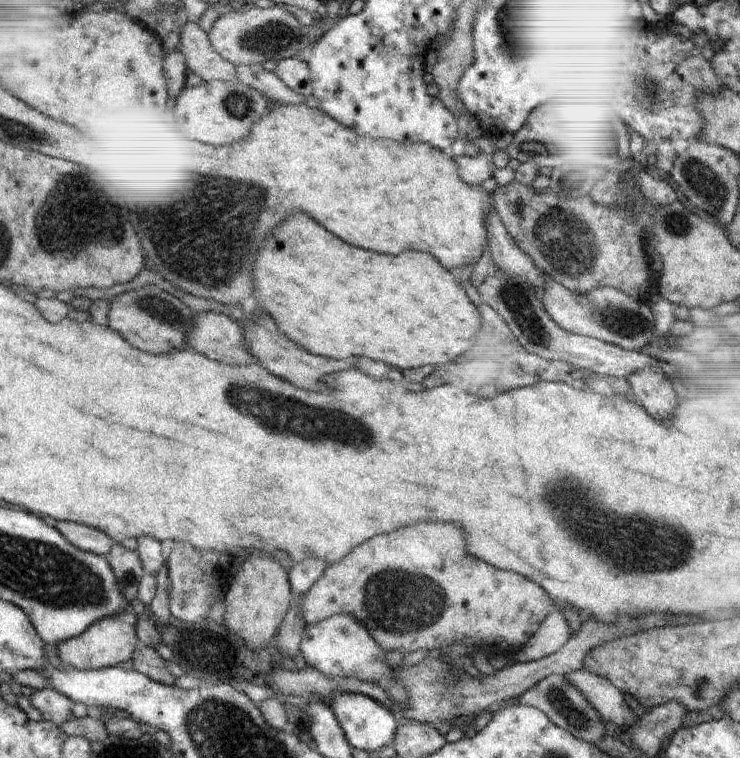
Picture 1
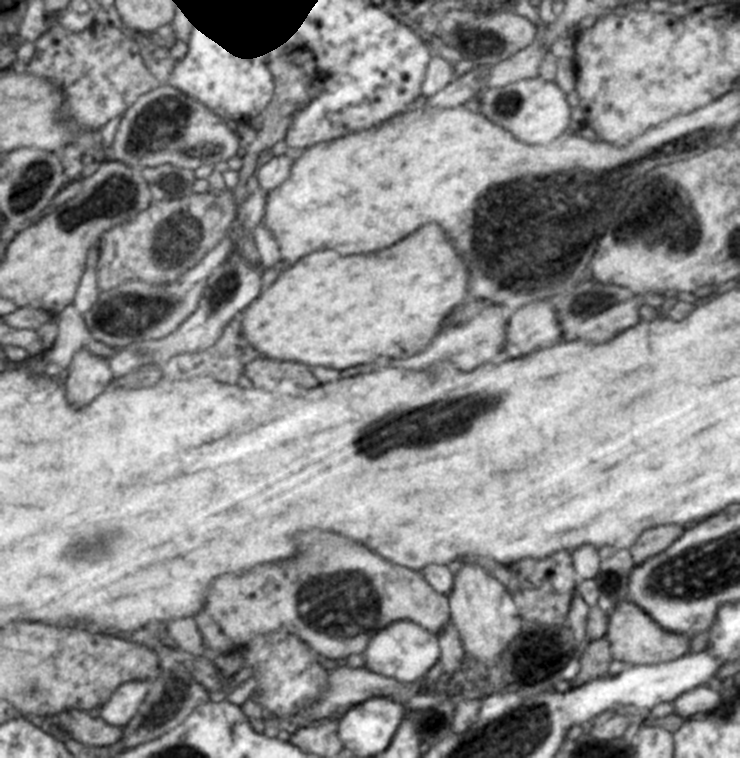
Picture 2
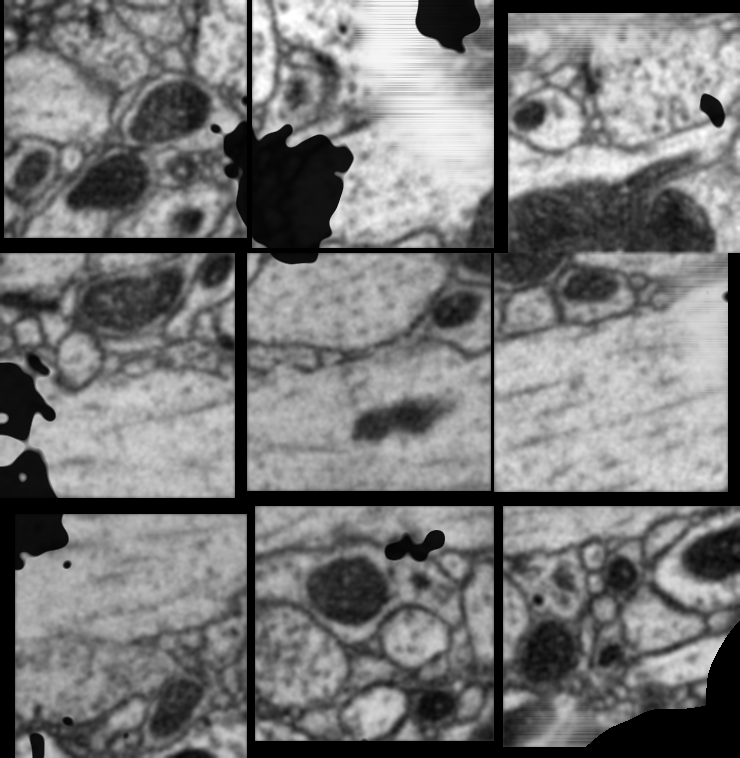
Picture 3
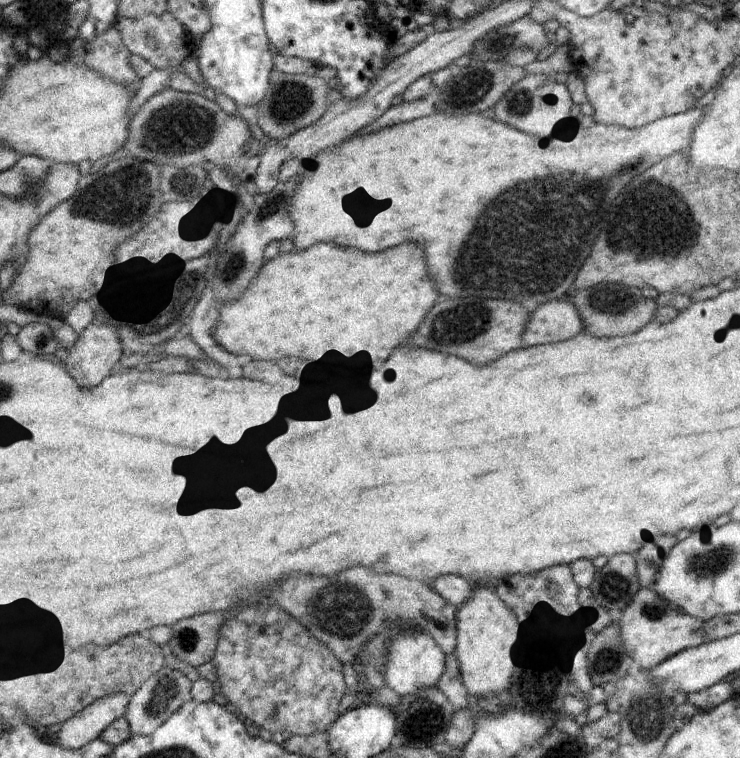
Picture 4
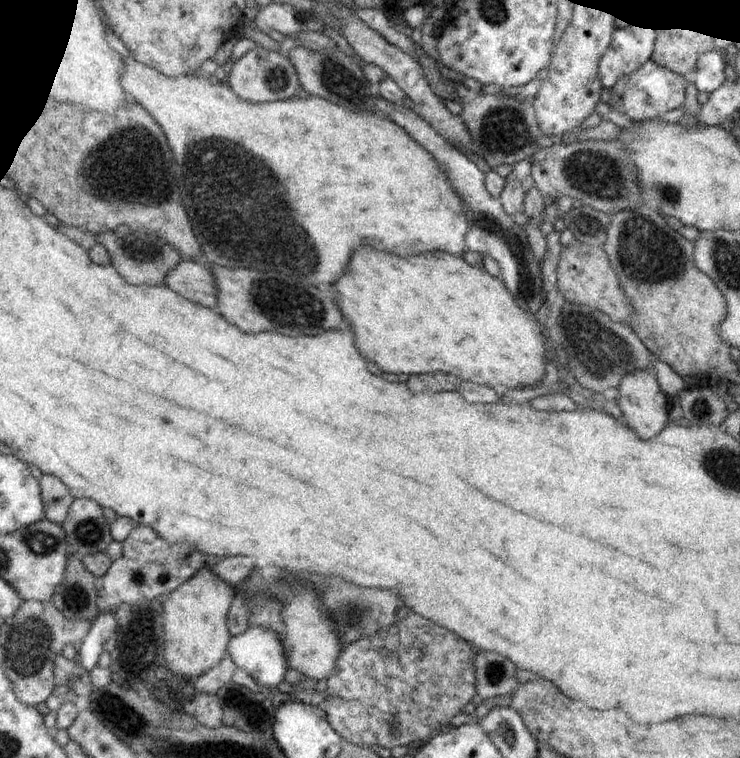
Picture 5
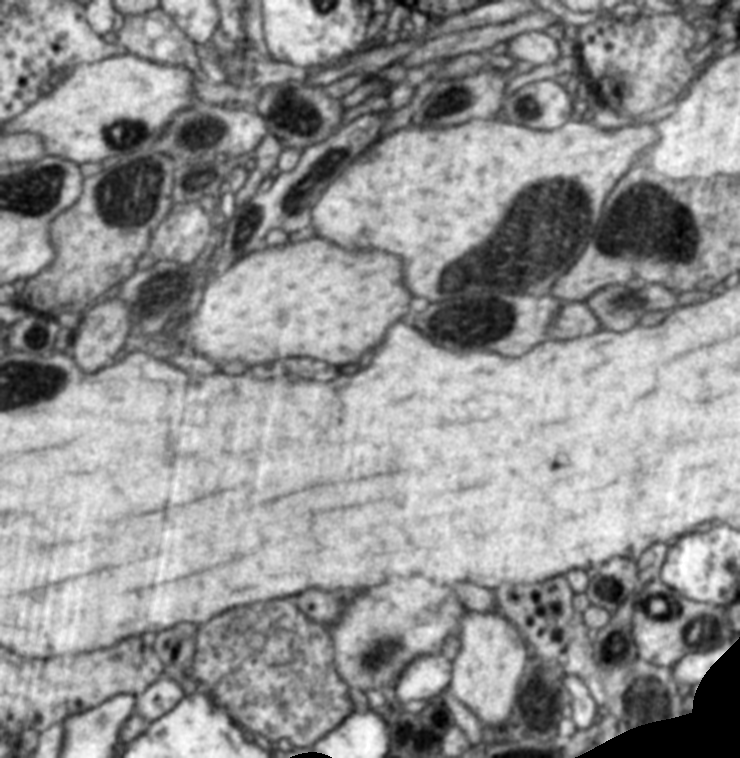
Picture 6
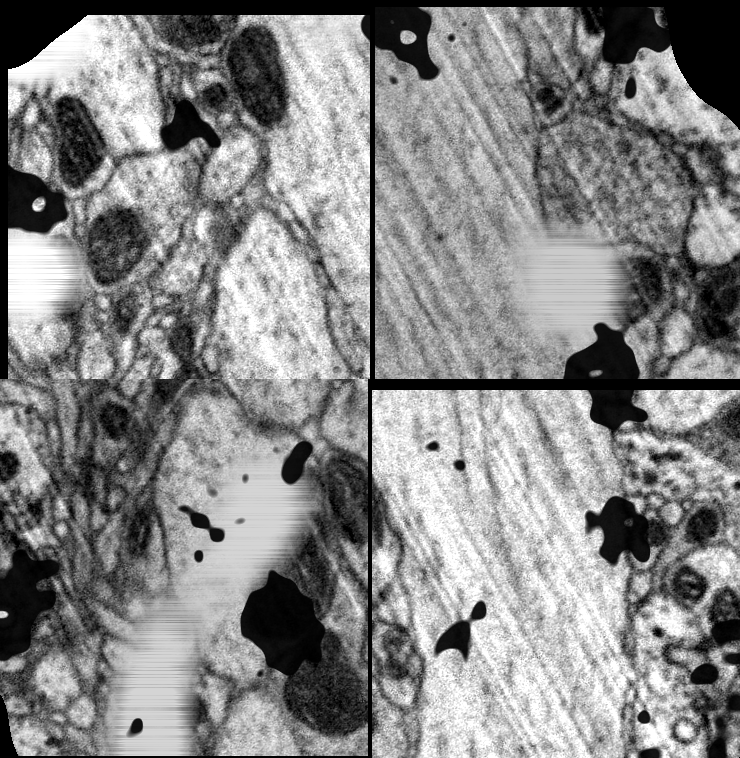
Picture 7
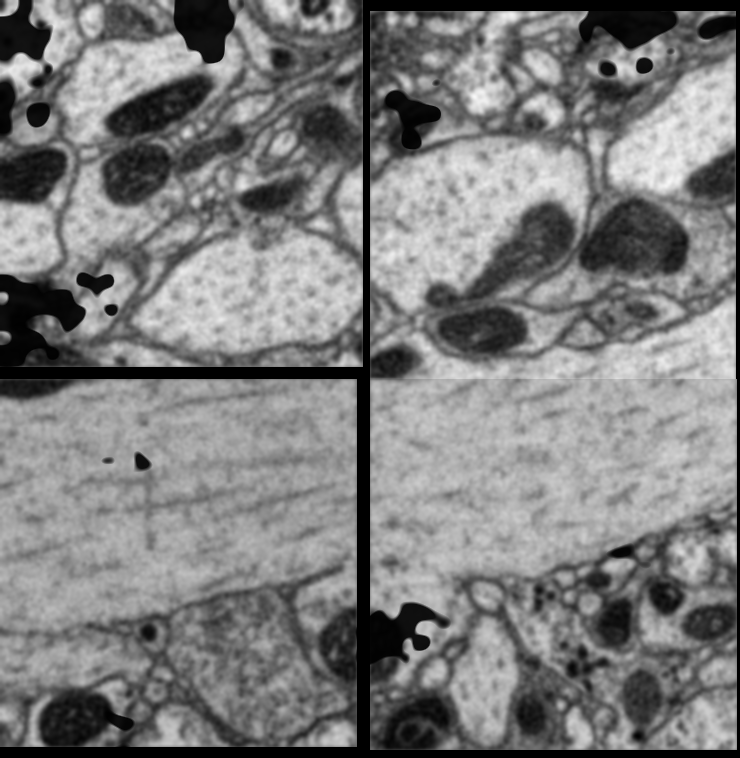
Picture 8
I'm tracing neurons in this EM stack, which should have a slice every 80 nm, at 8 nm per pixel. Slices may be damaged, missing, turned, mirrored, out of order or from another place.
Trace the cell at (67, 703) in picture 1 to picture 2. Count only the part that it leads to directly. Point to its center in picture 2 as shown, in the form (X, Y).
(700, 700)

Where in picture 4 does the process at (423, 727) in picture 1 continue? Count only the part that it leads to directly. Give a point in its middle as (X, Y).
(316, 746)

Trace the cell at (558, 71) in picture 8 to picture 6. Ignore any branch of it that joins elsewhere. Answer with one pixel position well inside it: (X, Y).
(539, 48)

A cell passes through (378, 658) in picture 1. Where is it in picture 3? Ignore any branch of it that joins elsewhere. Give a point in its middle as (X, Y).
(412, 638)

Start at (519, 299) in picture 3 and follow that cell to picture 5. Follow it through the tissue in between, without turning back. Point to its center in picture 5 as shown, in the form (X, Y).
(192, 280)

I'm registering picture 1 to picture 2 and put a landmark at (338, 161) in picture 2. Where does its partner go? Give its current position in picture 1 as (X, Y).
(401, 161)

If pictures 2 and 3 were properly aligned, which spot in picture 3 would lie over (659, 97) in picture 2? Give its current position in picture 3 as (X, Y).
(673, 110)

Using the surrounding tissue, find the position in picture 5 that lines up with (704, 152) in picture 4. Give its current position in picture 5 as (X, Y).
(90, 87)

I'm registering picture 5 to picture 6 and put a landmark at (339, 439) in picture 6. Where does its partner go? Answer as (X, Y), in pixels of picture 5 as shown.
(387, 444)

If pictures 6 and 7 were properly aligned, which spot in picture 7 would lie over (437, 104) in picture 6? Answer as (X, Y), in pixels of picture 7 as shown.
(134, 539)

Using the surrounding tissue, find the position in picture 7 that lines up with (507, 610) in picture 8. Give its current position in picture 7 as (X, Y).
(644, 434)

